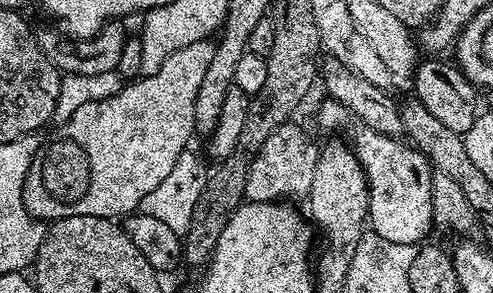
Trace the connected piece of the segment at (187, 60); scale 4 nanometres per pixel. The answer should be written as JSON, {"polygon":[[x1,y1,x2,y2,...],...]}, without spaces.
{"polygon":[[201,39,197,43,189,43,189,47,171,49,156,73,140,76,135,79,140,81,132,85,124,84,112,97,81,103,69,118,68,137,59,137,48,145,47,142,40,144,35,158,31,160,23,184,27,214,38,221,50,223,73,215,119,219,136,212,145,195,164,182,178,157,190,146,187,144,195,133,197,87,201,87,201,79,213,60,215,44,214,40]]}

